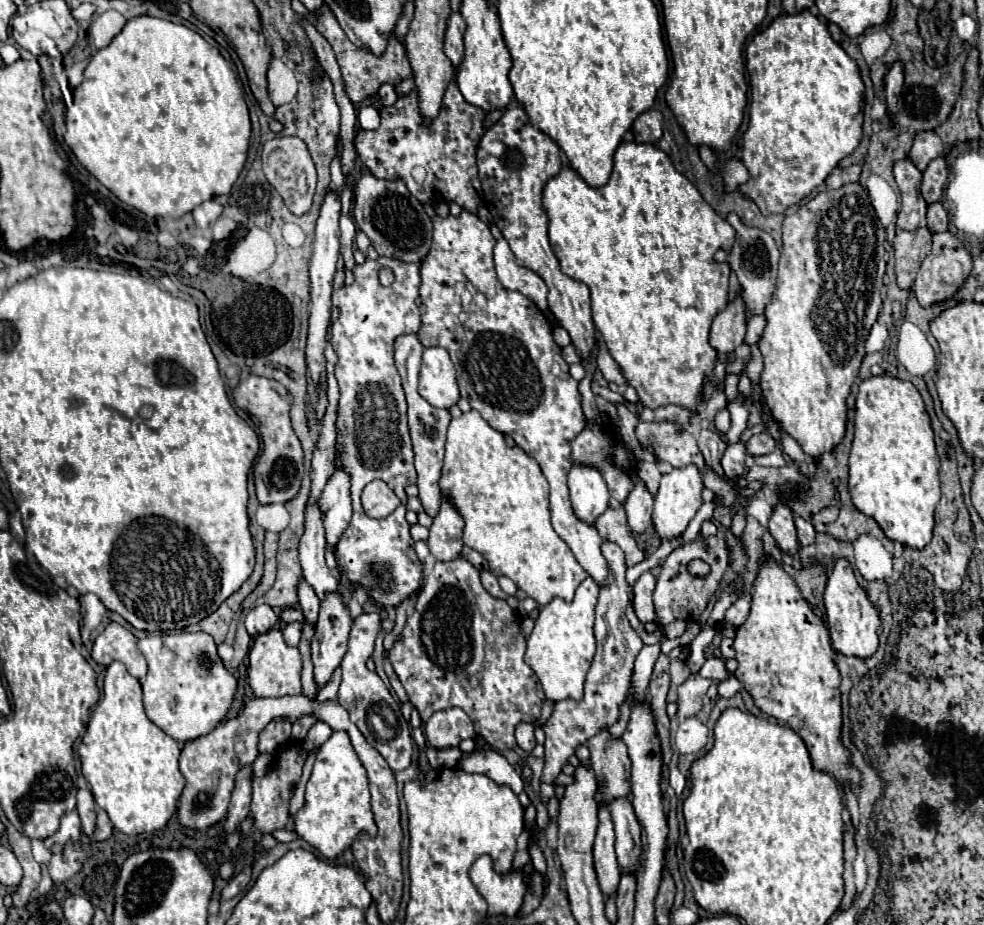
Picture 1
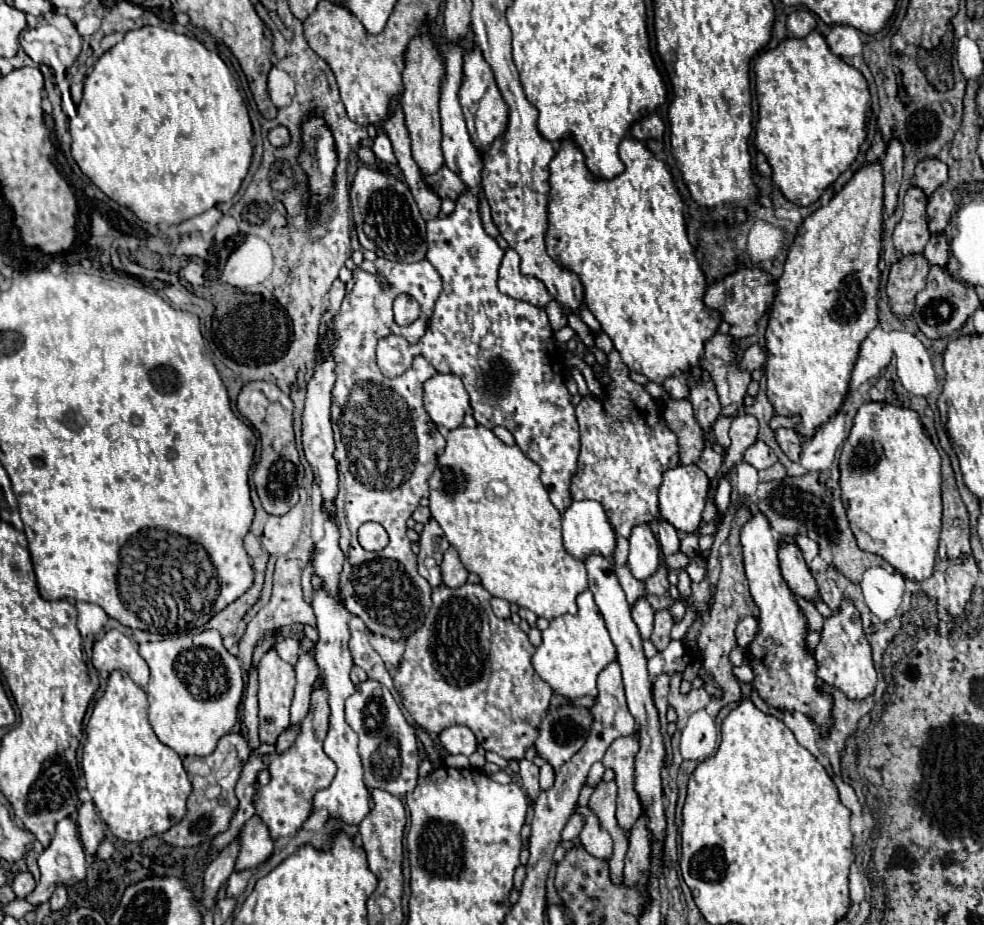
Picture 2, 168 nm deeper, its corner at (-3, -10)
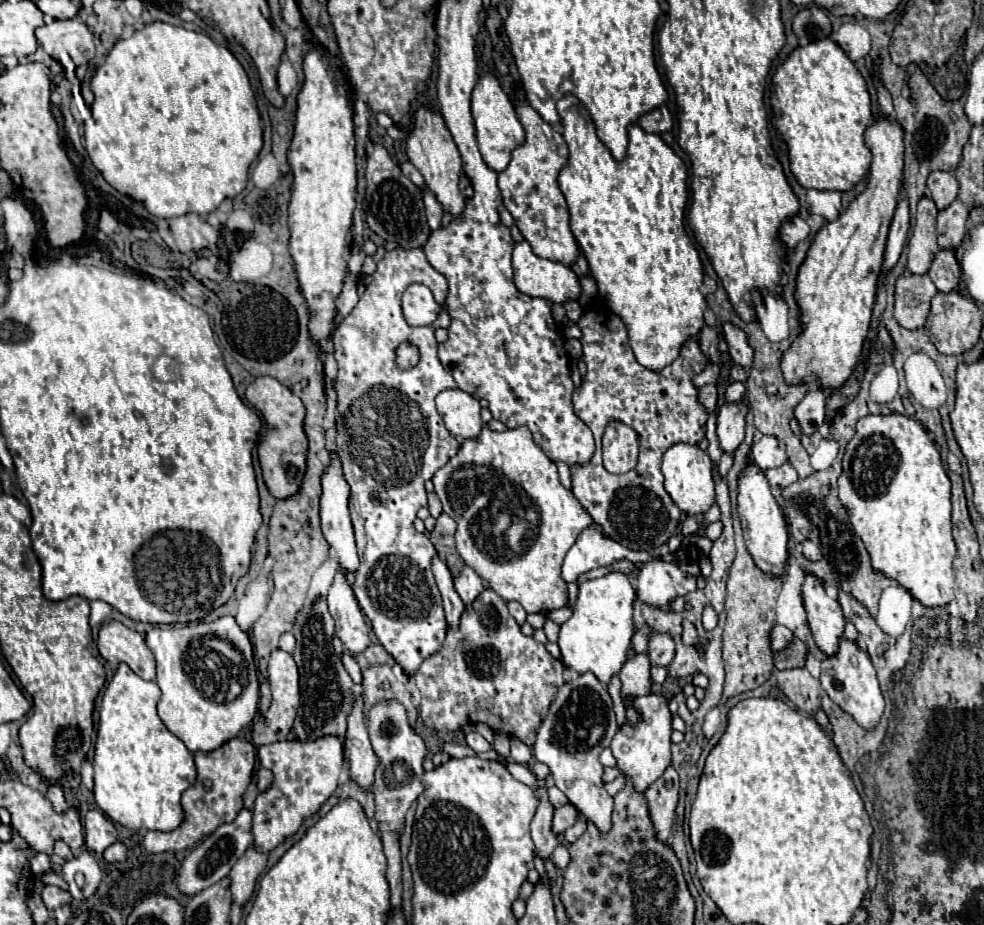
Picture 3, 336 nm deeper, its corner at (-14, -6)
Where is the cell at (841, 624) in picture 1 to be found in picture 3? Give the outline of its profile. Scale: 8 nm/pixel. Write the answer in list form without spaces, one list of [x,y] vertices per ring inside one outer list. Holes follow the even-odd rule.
[[[842,637],[840,649],[834,657],[828,657],[822,661],[822,687],[826,689],[828,697],[842,709],[846,711],[862,729],[874,731],[878,725],[882,713],[884,713],[884,697],[880,693],[880,685],[876,679],[876,669],[870,661],[870,655],[862,651],[858,645]]]

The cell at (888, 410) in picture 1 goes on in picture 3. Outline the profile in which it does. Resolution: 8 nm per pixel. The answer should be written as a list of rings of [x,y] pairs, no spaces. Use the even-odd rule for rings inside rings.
[[[898,413],[862,417],[856,423],[856,433],[848,441],[842,457],[838,497],[848,511],[856,535],[870,553],[874,571],[894,579],[924,607],[944,607],[954,599],[952,561],[956,545],[950,521],[950,479],[942,467],[938,447],[930,441],[926,429],[918,421]]]

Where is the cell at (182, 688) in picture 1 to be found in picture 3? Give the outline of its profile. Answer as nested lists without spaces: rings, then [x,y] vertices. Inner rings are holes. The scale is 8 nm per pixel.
[[[224,615],[212,623],[160,625],[146,633],[146,645],[156,657],[156,683],[162,689],[158,715],[166,729],[176,735],[190,751],[214,751],[234,739],[258,713],[258,671],[254,665],[252,643],[234,617]]]

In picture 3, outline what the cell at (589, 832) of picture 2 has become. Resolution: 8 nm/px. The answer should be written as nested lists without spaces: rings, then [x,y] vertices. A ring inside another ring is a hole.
[[[584,673],[576,681],[564,683],[558,689],[558,695],[552,701],[546,719],[542,721],[534,743],[534,759],[548,765],[556,787],[564,791],[570,803],[574,803],[574,807],[602,833],[608,833],[612,827],[610,815],[614,801],[604,789],[604,767],[600,765],[598,755],[610,745],[610,739],[616,735],[616,731],[618,725],[608,687],[598,683],[596,675]]]

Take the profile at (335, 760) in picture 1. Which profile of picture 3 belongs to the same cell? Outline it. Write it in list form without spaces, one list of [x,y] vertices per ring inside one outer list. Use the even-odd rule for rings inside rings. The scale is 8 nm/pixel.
[[[362,699],[354,701],[354,707],[348,715],[348,729],[346,729],[346,741],[348,749],[348,767],[350,777],[360,783],[364,789],[370,789],[374,781],[374,769],[378,765],[378,757],[372,751],[368,729],[362,713]]]

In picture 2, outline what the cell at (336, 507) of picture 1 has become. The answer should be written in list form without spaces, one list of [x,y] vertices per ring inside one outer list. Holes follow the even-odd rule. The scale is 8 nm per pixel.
[[[335,517],[325,519],[325,535],[315,545],[315,573],[323,579],[323,587],[333,595],[337,593],[339,573],[343,567],[345,555],[339,547],[339,525]]]

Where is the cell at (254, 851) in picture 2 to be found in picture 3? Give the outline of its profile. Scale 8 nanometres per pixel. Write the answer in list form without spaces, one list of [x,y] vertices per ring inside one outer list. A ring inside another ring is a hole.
[[[252,847],[236,861],[236,865],[230,871],[232,903],[242,907],[252,897],[256,879],[264,867],[266,867],[266,855],[254,851]]]

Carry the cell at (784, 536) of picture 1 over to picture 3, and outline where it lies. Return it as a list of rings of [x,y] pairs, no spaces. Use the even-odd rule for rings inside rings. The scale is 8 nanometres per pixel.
[[[806,575],[802,595],[808,613],[808,625],[816,645],[826,657],[834,657],[846,627],[846,619],[838,601],[826,595],[822,583],[814,575]]]

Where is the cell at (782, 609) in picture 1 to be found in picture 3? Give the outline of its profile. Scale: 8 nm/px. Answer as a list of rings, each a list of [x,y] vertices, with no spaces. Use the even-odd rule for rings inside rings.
[[[752,461],[742,469],[738,477],[738,515],[742,521],[748,551],[752,559],[756,561],[756,565],[774,577],[782,575],[786,569],[786,559],[788,559],[788,547],[786,547],[788,529],[786,529],[784,513],[772,495],[766,473]]]

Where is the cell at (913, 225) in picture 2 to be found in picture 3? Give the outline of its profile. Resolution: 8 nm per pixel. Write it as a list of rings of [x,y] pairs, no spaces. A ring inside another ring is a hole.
[[[922,197],[916,213],[916,229],[908,241],[908,271],[912,275],[924,275],[940,251],[936,243],[936,215],[938,209],[932,199]]]

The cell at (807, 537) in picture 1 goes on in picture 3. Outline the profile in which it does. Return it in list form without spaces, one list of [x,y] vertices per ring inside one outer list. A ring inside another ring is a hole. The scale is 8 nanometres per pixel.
[[[806,539],[806,541],[802,543],[802,547],[804,547],[802,555],[804,555],[808,561],[818,561],[818,559],[822,557],[822,553],[820,553],[820,547],[818,547],[818,545],[814,545],[810,539]]]

